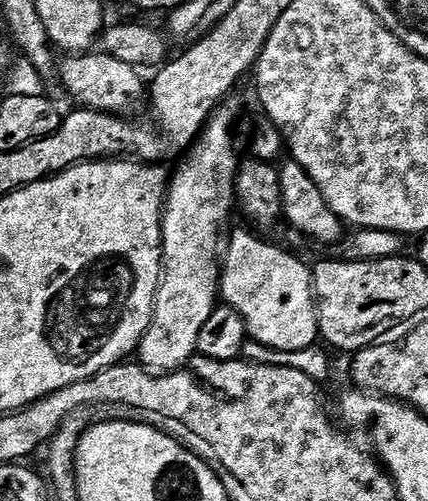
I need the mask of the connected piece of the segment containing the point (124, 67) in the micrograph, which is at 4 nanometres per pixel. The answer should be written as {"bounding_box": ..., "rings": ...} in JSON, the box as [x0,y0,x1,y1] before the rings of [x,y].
{"bounding_box":[59,53,147,117],"rings":[[[73,53],[59,63],[61,83],[69,90],[74,104],[91,111],[109,111],[122,117],[132,116],[147,99],[147,83],[141,80],[142,72],[104,53]]]}

